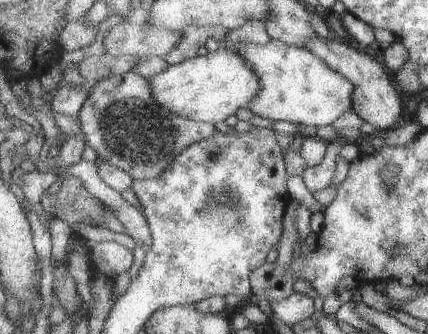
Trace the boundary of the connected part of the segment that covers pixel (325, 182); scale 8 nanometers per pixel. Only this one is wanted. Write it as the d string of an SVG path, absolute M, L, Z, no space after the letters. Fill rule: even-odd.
M345 140L329 142L323 162L317 166L308 166L305 169L303 175L305 184L312 193L325 190L331 184L333 172L335 172L335 166L337 166L339 159L339 151L346 143Z

